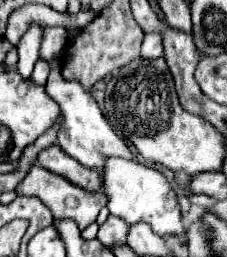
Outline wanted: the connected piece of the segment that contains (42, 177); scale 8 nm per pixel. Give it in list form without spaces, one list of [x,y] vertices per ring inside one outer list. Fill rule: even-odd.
[[[32,165],[30,171],[26,173],[26,177],[18,183],[16,187],[18,195],[28,195],[28,197],[38,197],[54,215],[54,219],[74,219],[76,225],[80,227],[80,231],[84,231],[90,223],[96,221],[100,209],[106,205],[106,195],[104,193],[88,193],[72,183],[68,183],[66,179],[62,179],[60,175],[54,175],[50,171],[44,171],[44,167],[40,165]]]

